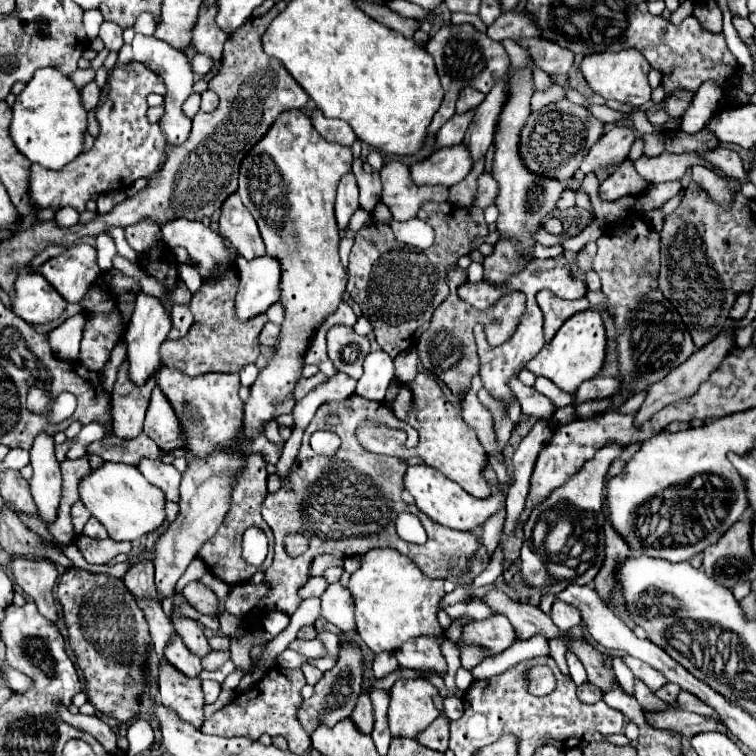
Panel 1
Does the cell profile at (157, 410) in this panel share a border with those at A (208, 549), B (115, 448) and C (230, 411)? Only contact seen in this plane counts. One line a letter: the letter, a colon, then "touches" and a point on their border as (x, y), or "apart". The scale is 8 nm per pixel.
A: apart
B: touches (152, 439)
C: touches (175, 414)

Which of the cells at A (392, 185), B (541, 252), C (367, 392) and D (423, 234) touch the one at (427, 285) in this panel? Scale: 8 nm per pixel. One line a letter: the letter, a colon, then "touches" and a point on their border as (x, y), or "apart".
A: touches (428, 202)
B: apart
C: touches (387, 352)
D: touches (409, 247)

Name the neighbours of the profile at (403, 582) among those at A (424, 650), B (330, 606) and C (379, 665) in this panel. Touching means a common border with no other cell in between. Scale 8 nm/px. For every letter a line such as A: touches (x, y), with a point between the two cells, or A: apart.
A: touches (416, 638)
B: touches (352, 605)
C: touches (385, 650)

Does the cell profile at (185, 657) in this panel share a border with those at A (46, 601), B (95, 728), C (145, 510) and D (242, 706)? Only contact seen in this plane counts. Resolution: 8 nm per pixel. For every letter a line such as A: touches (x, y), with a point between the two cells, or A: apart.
A: apart
B: apart
C: apart
D: apart

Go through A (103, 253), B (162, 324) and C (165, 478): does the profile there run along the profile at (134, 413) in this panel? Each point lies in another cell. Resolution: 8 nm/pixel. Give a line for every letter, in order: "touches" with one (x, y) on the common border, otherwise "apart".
A: apart
B: touches (131, 380)
C: apart

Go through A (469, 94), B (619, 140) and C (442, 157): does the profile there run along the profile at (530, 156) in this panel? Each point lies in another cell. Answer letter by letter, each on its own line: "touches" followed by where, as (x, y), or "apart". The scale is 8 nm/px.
A: apart
B: touches (590, 150)
C: apart

